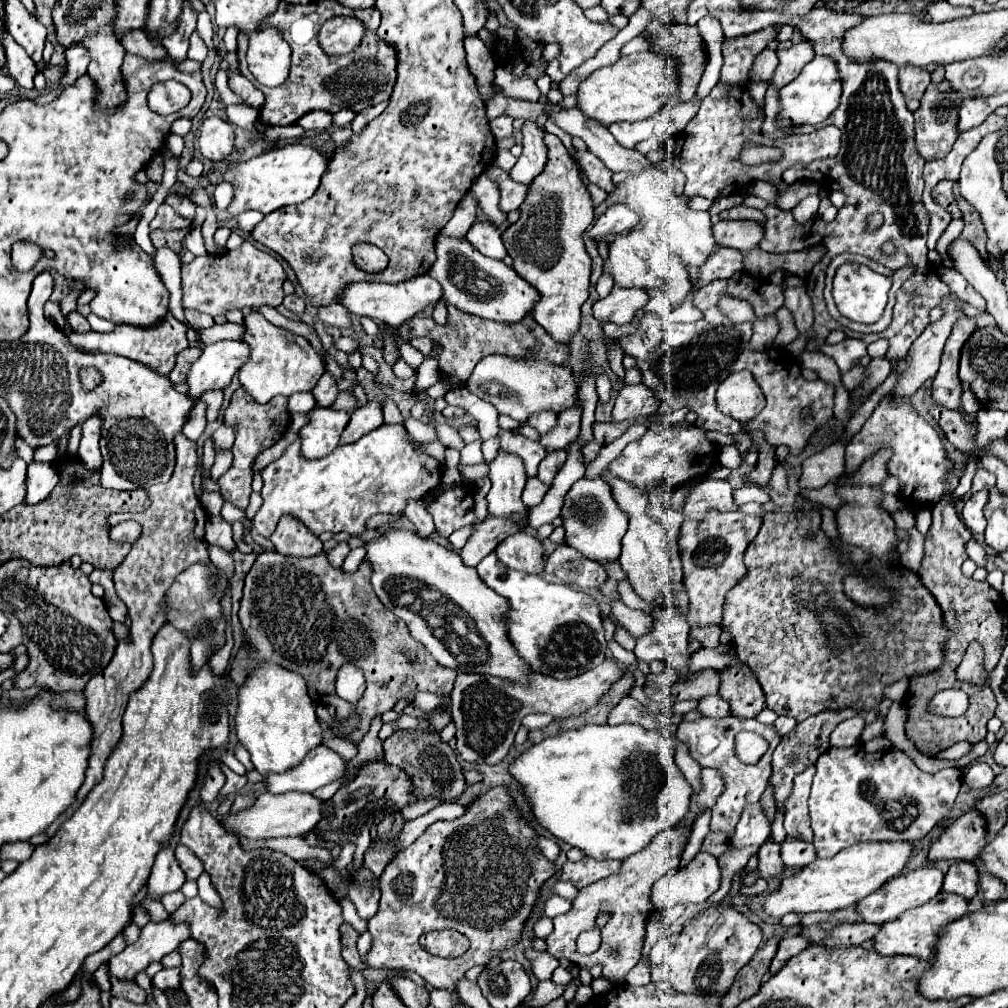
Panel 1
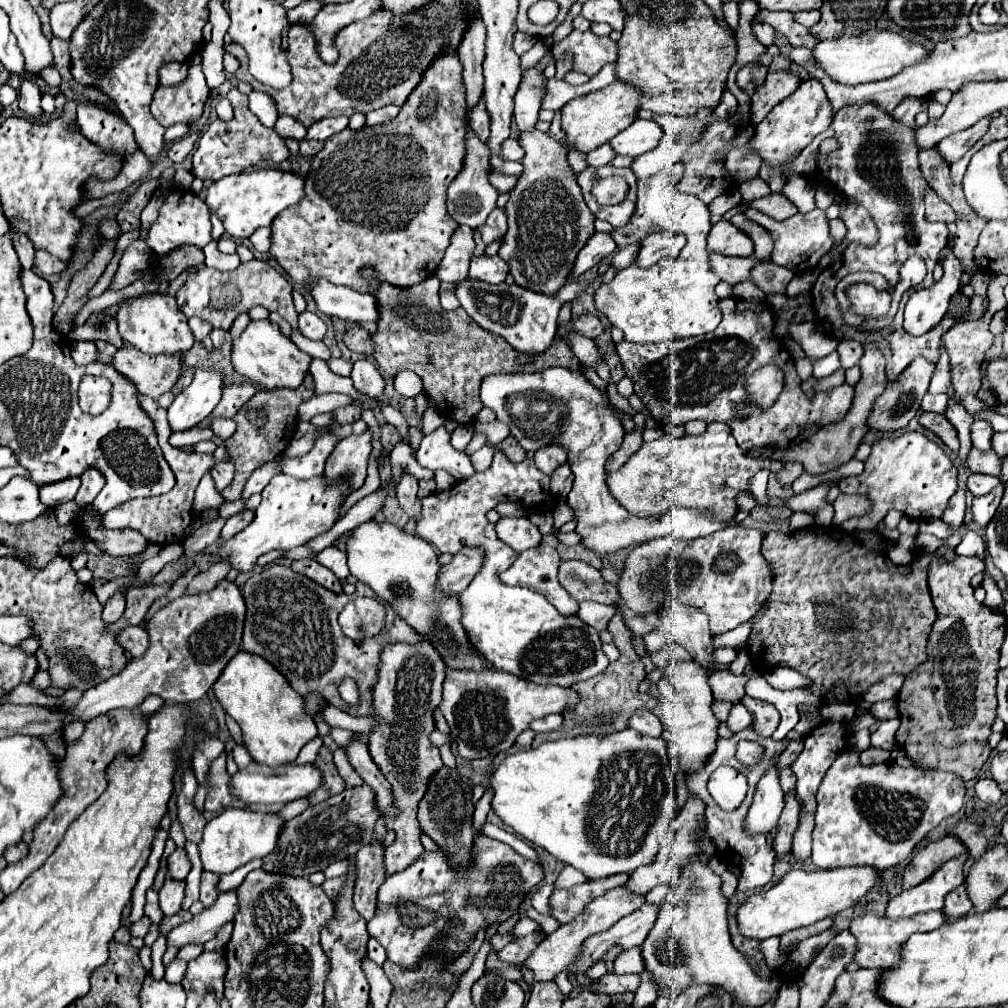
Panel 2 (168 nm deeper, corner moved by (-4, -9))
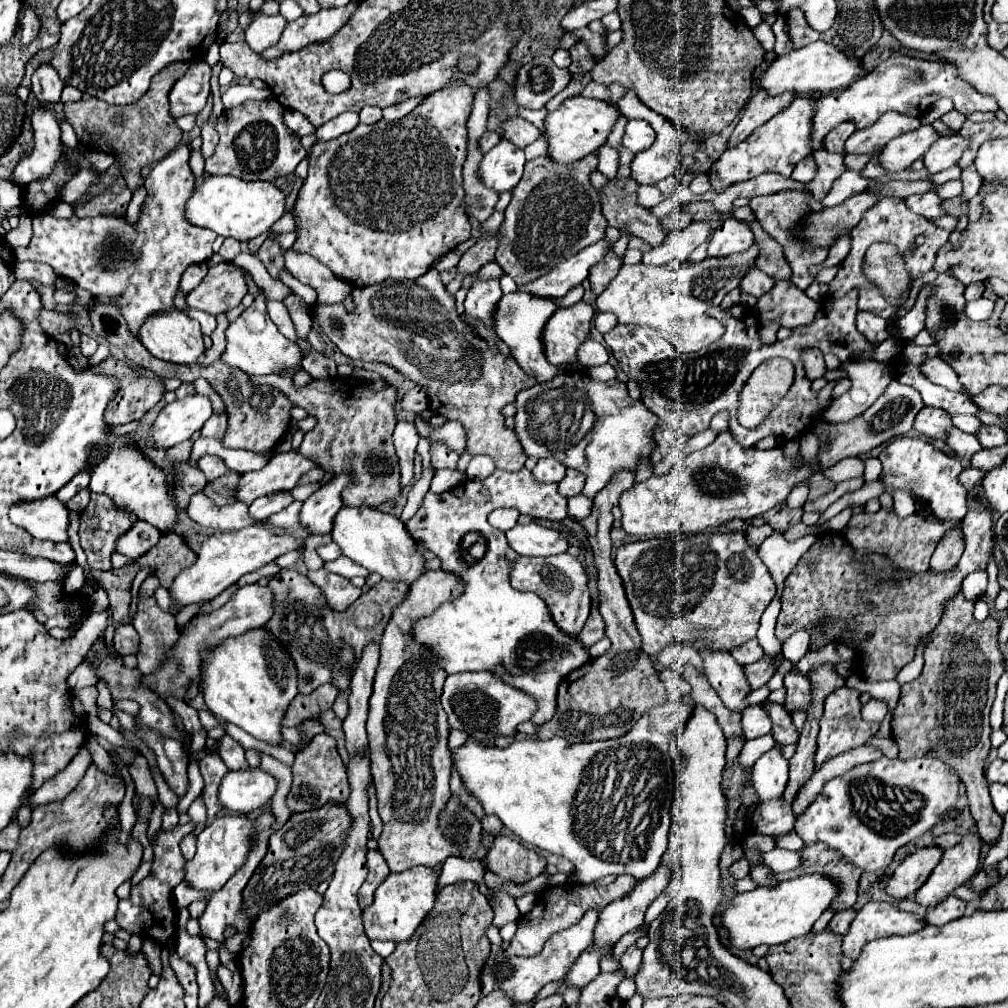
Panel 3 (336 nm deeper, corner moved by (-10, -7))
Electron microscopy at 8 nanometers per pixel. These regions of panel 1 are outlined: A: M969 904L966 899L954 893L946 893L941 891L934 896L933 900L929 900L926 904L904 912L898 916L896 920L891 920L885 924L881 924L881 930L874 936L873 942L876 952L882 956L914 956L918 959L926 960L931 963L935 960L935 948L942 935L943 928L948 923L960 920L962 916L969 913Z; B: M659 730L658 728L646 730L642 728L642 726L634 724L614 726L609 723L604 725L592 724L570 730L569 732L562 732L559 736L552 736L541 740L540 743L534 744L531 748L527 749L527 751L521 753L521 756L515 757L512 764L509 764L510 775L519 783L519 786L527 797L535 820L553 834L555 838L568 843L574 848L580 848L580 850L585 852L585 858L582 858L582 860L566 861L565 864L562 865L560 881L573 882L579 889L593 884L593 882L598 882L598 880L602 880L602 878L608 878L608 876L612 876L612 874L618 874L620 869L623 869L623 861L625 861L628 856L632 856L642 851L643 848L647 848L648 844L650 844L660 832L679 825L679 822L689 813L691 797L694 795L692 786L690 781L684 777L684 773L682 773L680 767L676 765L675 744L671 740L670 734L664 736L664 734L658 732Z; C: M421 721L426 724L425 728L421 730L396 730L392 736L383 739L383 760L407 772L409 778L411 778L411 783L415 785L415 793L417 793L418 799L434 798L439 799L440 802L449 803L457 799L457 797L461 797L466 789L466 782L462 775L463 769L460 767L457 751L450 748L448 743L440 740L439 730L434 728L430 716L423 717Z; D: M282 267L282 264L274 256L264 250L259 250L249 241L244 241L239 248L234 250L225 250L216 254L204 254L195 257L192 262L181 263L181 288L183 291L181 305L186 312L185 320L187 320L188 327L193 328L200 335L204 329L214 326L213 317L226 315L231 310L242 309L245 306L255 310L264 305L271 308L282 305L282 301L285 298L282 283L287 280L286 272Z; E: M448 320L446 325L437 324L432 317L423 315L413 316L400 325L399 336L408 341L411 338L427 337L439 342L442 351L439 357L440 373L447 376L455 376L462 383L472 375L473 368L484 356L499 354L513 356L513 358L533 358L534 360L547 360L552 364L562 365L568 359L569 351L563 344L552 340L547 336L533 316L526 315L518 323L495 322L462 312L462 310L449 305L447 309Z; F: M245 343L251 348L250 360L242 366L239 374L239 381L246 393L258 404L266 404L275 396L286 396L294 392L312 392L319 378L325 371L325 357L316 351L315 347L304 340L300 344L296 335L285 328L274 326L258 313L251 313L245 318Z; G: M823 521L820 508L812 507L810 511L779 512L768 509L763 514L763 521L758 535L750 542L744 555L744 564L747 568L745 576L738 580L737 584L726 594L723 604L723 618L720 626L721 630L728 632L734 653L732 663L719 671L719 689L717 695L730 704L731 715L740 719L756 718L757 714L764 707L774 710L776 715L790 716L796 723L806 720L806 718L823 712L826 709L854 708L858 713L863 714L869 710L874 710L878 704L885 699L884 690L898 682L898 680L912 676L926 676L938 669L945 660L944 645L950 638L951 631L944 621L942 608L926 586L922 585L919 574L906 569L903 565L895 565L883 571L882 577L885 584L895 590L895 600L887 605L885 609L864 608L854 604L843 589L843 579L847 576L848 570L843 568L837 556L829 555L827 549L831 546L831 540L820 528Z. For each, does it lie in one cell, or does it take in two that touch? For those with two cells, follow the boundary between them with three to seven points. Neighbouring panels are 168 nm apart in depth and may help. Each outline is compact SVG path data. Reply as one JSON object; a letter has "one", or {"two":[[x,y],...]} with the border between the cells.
{"A":"one","B":{"two":[[585,857],[590,856],[598,860],[618,858],[622,861]]},"C":"one","D":{"two":[[186,312],[188,310],[205,312],[213,316]]},"E":"one","F":"one","G":{"two":[[734,651],[755,676],[764,694],[767,706]]}}

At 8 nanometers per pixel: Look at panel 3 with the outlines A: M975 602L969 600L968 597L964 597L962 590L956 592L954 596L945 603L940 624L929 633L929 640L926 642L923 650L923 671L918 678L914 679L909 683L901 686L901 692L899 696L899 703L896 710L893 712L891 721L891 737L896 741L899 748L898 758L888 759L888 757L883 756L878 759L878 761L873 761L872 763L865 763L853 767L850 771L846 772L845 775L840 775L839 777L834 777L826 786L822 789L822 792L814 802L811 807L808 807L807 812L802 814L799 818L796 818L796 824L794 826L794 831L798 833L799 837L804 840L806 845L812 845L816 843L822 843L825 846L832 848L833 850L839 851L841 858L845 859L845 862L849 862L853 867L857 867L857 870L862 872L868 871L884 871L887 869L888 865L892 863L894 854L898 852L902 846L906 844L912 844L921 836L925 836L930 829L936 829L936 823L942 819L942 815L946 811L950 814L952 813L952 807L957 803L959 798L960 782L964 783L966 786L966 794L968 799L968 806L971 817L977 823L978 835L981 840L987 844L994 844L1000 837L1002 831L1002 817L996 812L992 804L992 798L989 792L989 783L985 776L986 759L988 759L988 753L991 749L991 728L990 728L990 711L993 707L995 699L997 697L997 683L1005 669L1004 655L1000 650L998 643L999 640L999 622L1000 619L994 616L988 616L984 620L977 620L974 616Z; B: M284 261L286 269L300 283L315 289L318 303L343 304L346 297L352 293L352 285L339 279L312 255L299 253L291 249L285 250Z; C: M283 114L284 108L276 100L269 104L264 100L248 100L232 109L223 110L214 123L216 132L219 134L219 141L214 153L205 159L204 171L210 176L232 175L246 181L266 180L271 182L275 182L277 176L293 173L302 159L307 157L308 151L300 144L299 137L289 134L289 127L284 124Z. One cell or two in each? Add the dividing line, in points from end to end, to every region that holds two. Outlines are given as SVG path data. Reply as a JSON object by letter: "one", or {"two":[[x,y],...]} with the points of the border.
{"A":{"two":[[898,758],[919,756],[939,758],[958,775],[961,781]]},"B":"one","C":"one"}

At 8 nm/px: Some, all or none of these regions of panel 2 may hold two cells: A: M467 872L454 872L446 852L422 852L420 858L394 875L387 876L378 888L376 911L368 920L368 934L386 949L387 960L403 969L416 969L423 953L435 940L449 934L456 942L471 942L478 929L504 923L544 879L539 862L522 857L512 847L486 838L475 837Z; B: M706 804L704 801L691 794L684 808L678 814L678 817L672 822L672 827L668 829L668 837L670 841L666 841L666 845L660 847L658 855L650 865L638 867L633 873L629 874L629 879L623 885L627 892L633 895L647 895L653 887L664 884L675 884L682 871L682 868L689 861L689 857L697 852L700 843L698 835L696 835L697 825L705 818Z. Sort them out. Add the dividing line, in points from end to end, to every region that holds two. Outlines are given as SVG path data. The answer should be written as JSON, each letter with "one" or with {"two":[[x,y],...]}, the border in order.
{"A":"one","B":"one"}

